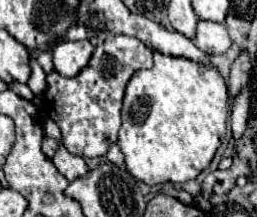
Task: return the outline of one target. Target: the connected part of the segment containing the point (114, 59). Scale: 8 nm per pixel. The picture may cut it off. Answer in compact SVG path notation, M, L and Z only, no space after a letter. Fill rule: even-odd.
M108 35L94 51L86 69L76 77L62 77L56 71L48 73L48 89L44 93L50 119L64 135L64 147L72 155L104 157L108 147L116 143L120 129L120 109L126 83L138 69L152 67L152 49L130 35Z

